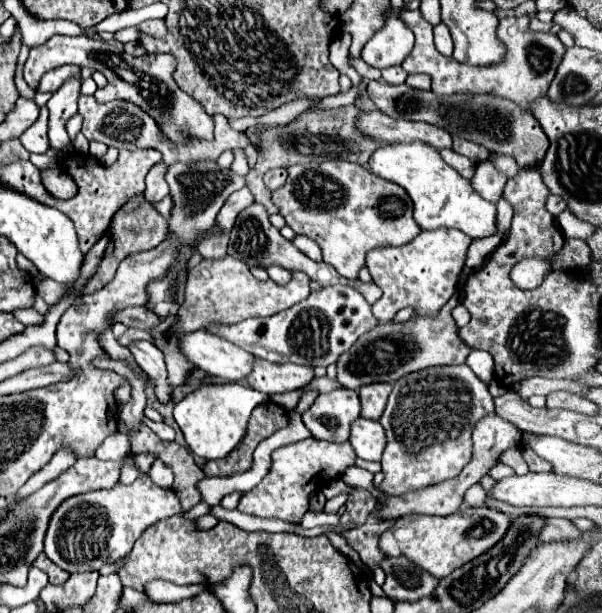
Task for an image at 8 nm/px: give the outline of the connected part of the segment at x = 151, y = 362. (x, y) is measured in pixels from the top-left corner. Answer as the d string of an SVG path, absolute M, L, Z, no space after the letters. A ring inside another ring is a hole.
M136 341L128 347L136 359L136 363L142 367L142 371L154 381L154 395L160 403L170 403L174 395L174 387L168 383L168 371L164 363L162 351L152 341Z

